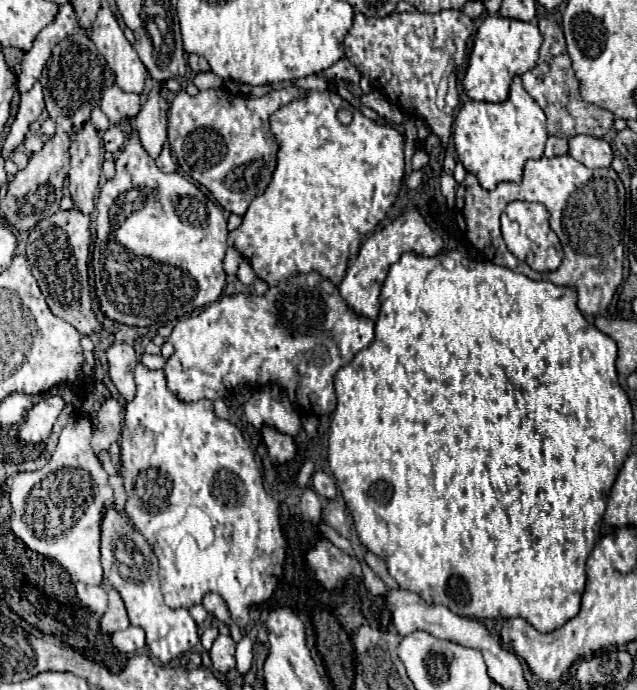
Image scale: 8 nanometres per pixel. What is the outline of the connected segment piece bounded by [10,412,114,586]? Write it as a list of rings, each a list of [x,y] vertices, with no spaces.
[[[74,412],[68,420],[66,428],[62,430],[60,442],[54,450],[54,456],[48,460],[48,464],[38,472],[20,472],[12,478],[10,526],[12,526],[12,532],[30,550],[56,560],[72,576],[72,582],[84,582],[84,584],[94,586],[94,584],[102,582],[100,518],[102,518],[104,508],[114,502],[114,496],[112,496],[112,488],[108,484],[108,474],[104,472],[100,462],[98,462],[98,472],[96,472],[96,456],[90,448],[90,436],[92,436],[90,416],[84,412]]]

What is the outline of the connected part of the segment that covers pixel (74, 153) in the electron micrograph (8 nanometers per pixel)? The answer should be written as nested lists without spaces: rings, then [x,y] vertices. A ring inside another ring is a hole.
[[[90,122],[84,124],[80,132],[72,136],[70,146],[70,172],[68,172],[68,190],[74,200],[74,208],[92,214],[94,198],[98,196],[98,180],[100,180],[100,138]]]

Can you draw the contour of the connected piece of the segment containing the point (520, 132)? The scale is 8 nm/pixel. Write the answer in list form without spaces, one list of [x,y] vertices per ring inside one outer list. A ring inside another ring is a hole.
[[[520,76],[514,78],[510,96],[502,104],[468,100],[454,120],[454,146],[462,166],[474,174],[482,188],[492,190],[498,182],[520,182],[522,166],[530,158],[542,158],[548,138],[542,108],[522,88]],[[486,158],[492,158],[486,162]]]

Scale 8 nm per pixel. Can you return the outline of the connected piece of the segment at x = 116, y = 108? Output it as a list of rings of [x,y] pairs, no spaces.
[[[116,84],[110,86],[100,102],[102,112],[108,116],[112,124],[122,124],[126,118],[134,118],[140,110],[140,96],[122,92]]]

